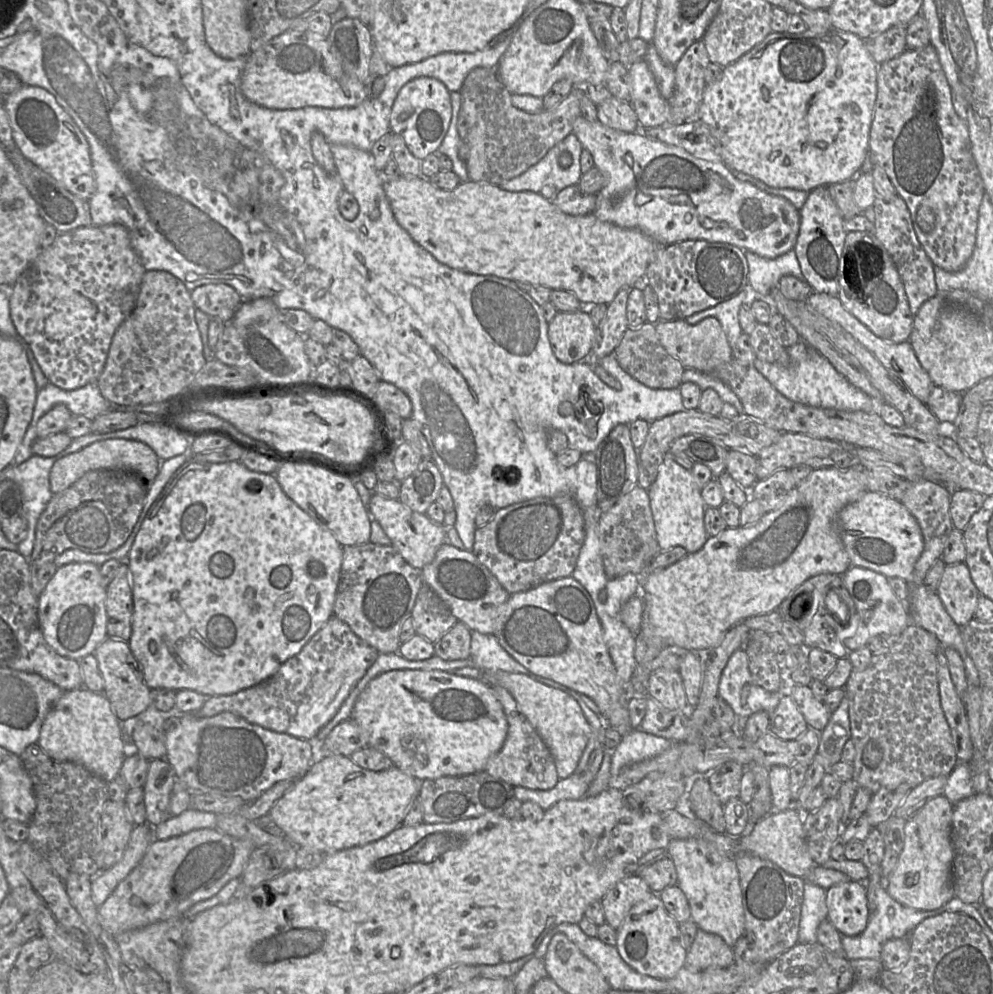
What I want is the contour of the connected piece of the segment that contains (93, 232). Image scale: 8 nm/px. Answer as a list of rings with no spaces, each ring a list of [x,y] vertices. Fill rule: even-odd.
[[[119,224],[90,225],[69,232],[58,233],[55,241],[49,247],[40,251],[35,261],[9,290],[10,315],[18,338],[31,349],[39,367],[49,382],[64,390],[74,390],[98,380],[104,369],[114,333],[135,308],[142,277],[145,272],[146,270],[131,246],[129,231]]]

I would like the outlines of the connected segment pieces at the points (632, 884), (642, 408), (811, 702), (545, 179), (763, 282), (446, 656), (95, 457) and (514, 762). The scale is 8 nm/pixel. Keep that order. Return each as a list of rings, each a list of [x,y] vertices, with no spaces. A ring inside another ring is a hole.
[[[638,874],[618,881],[600,900],[606,923],[617,930],[629,910],[651,894],[655,893]]]
[[[614,351],[608,354],[607,356],[603,357],[601,360],[599,360],[599,363],[609,374],[611,374],[620,382],[621,389],[615,390],[610,386],[608,386],[607,384],[605,384],[603,381],[601,381],[598,378],[598,376],[594,373],[591,366],[590,371],[592,371],[592,378],[588,380],[589,383],[586,383],[586,386],[583,386],[584,388],[586,388],[586,390],[583,390],[582,395],[587,395],[593,403],[595,403],[598,407],[601,408],[601,415],[597,422],[597,437],[594,443],[594,445],[596,445],[595,449],[589,450],[587,451],[587,453],[594,453],[597,447],[599,446],[599,444],[605,439],[605,437],[610,433],[610,431],[618,424],[630,424],[637,419],[645,420],[651,424],[653,421],[657,419],[684,410],[680,388],[652,389],[643,385],[639,381],[635,380],[633,377],[631,377],[620,367],[616,359],[616,356],[614,354]]]
[[[809,685],[785,687],[784,695],[792,696],[809,728],[821,732],[826,727],[832,712],[814,697]]]
[[[571,133],[552,147],[538,163],[521,175],[501,183],[499,187],[511,192],[540,193],[546,184],[554,185],[558,192],[568,186],[578,185],[582,176],[580,168],[582,150],[581,143]],[[563,152],[568,152],[572,156],[572,164],[568,168],[562,168],[558,164],[558,157]]]
[[[794,249],[774,259],[761,257],[751,251],[745,251],[745,255],[748,263],[748,286],[754,290],[758,299],[768,299],[769,301],[769,294],[778,287],[780,279],[785,275],[803,278]]]
[[[461,622],[456,624],[441,639],[434,643],[437,657],[446,660],[465,660],[470,658],[471,631]]]
[[[107,439],[97,441],[66,455],[53,464],[49,476],[50,490],[52,495],[59,493],[70,487],[85,473],[98,469],[130,471],[139,475],[147,484],[151,484],[159,472],[161,462],[150,446],[138,440]]]
[[[502,686],[491,687],[504,710],[508,730],[503,746],[497,753],[489,757],[485,771],[491,776],[511,784],[513,787],[521,786],[538,790],[552,789],[560,779],[549,748],[518,709],[513,696]]]

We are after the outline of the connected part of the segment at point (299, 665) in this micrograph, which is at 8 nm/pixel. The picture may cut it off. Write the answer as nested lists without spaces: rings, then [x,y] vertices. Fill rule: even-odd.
[[[331,616],[301,651],[285,661],[273,676],[234,694],[207,697],[204,705],[195,713],[211,717],[228,711],[263,728],[313,740],[318,731],[335,716],[379,654],[345,622]]]

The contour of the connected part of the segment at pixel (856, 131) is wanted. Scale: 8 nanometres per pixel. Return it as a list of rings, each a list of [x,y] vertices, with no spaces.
[[[807,29],[802,33],[771,32],[736,62],[723,68],[720,77],[705,86],[697,113],[720,147],[722,161],[731,169],[748,174],[772,188],[791,188],[810,192],[855,178],[868,155],[870,129],[877,95],[878,64],[866,49],[865,41],[853,33],[830,29]]]

